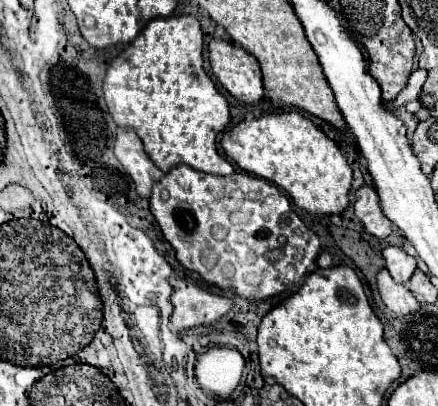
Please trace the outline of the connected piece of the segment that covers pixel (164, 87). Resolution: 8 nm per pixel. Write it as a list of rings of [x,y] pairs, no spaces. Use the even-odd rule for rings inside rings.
[[[166,16],[148,22],[142,32],[130,42],[130,46],[120,52],[106,70],[104,76],[104,98],[114,122],[122,128],[132,128],[144,142],[144,152],[152,162],[168,172],[176,164],[186,164],[200,172],[228,176],[234,174],[232,164],[218,154],[216,138],[230,122],[230,110],[226,98],[216,90],[214,82],[202,68],[202,30],[194,16]]]

